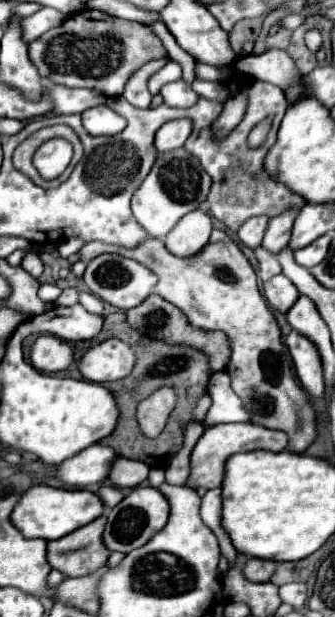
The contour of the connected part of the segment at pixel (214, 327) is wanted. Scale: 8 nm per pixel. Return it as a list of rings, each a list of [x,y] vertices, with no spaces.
[[[213,231],[211,241],[195,257],[173,257],[161,239],[145,239],[137,249],[121,249],[115,245],[101,245],[99,241],[87,243],[79,249],[83,261],[91,261],[103,253],[119,253],[129,259],[141,261],[157,275],[155,293],[165,301],[177,305],[189,325],[205,331],[227,333],[231,345],[231,361],[227,365],[231,387],[241,397],[251,413],[263,413],[263,425],[281,429],[293,421],[293,445],[285,449],[303,453],[315,439],[315,413],[311,411],[309,397],[291,375],[291,363],[281,345],[281,329],[259,293],[257,275],[249,265],[243,251],[229,239],[225,231]]]

